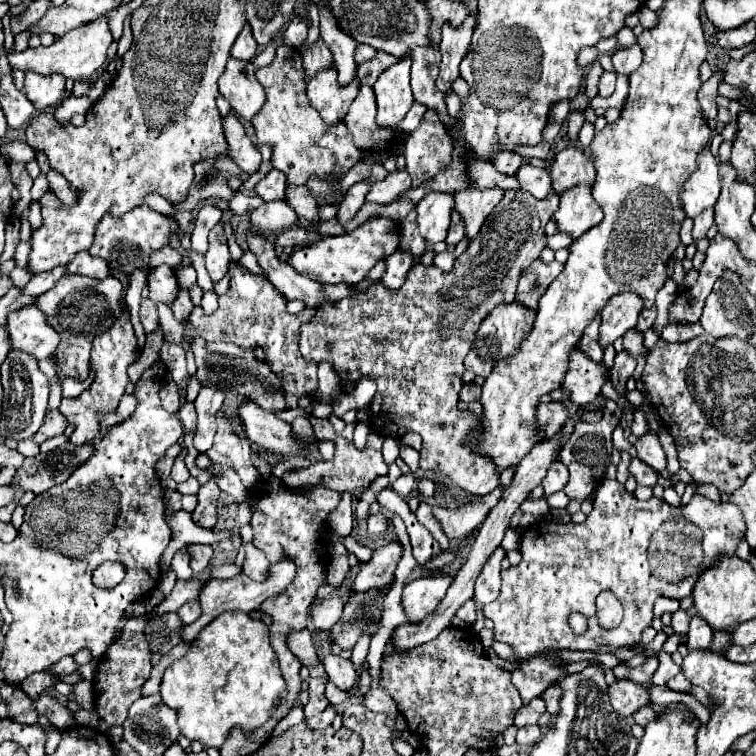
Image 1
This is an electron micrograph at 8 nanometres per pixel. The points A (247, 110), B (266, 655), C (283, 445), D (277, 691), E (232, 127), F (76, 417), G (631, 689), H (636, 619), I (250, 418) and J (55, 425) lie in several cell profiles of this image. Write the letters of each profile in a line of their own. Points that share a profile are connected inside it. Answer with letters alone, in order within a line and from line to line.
A
B D
C I
E
F
G
H
J

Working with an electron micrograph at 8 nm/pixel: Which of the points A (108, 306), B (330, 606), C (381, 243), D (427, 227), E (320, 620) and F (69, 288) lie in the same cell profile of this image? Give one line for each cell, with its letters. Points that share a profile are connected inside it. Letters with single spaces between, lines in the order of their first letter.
A F
B E
C
D

